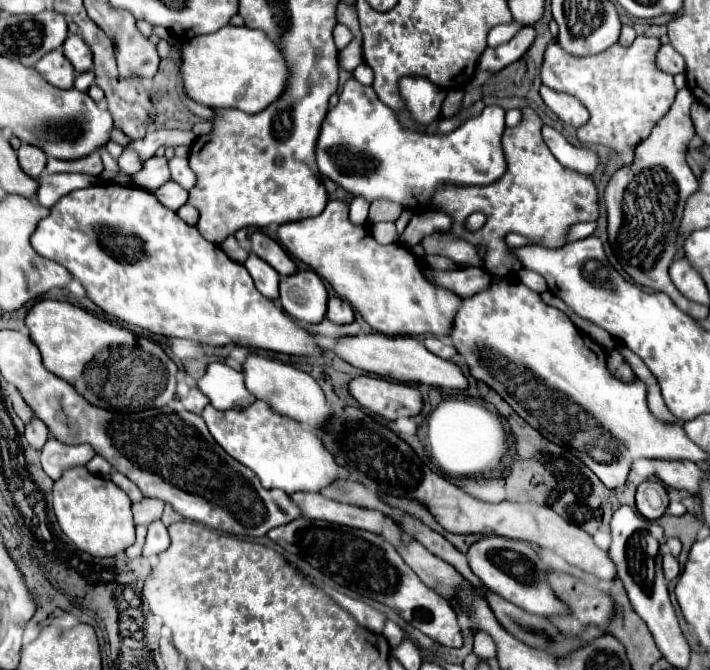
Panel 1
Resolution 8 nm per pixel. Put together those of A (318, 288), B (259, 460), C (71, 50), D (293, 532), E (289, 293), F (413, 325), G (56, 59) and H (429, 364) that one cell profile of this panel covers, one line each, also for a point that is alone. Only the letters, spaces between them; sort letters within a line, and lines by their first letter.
A E
B
C
D
F
G
H

